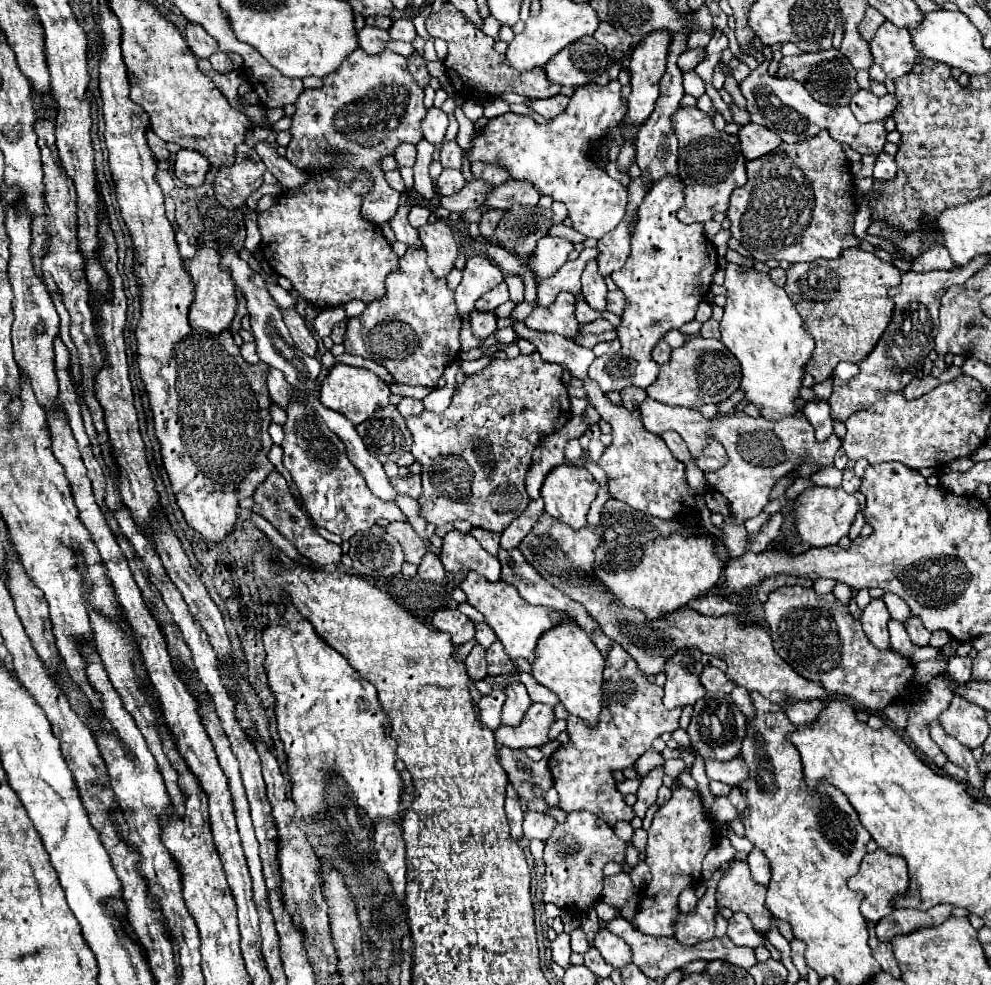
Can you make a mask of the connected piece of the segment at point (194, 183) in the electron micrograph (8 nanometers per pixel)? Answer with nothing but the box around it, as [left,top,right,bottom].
[175,149,209,187]

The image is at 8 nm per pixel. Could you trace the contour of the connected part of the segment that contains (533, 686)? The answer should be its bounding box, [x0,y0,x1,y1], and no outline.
[520,672,560,707]

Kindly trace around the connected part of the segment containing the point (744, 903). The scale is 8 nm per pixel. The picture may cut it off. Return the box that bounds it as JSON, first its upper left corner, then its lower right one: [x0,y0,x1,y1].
[717,859,771,933]

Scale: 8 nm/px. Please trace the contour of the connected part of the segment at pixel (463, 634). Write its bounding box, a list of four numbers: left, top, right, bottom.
[433,609,475,645]

